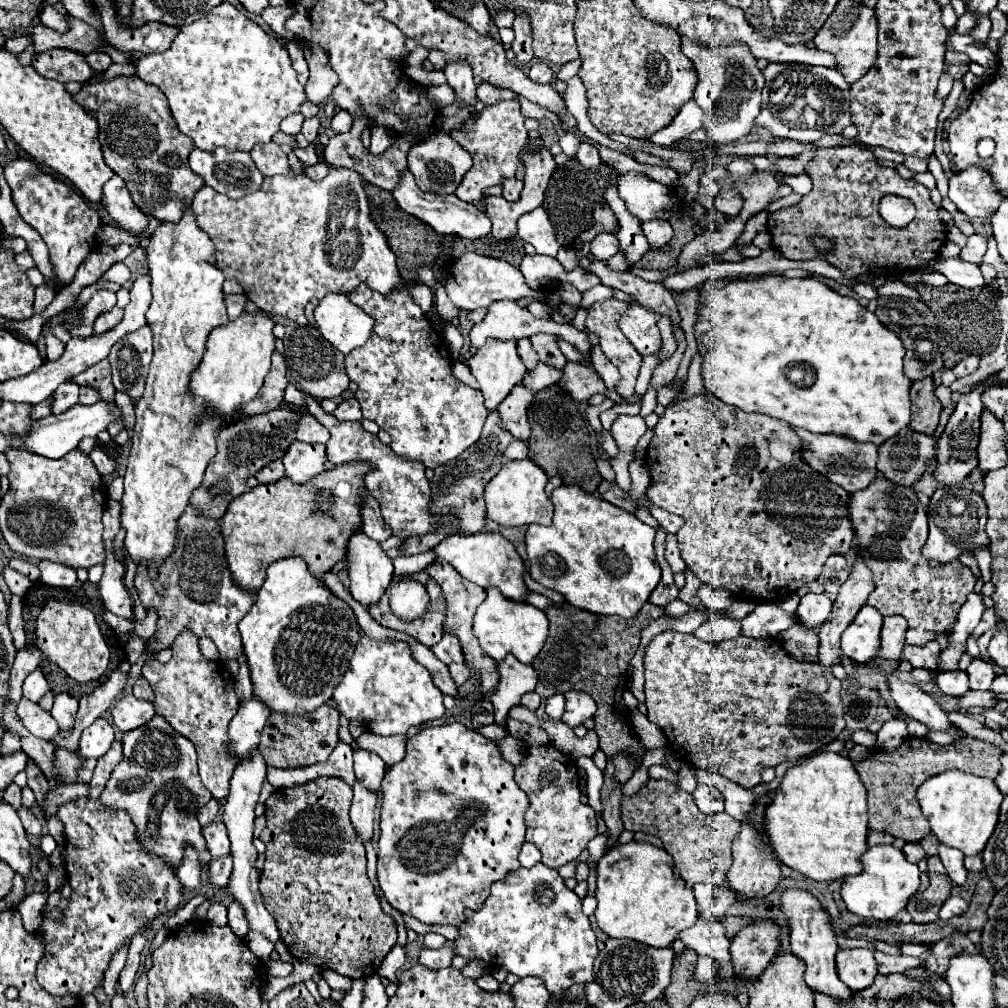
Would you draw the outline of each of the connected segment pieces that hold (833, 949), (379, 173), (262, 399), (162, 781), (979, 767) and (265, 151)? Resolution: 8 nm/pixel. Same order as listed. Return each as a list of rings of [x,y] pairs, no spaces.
[[[786,888],[780,894],[780,910],[788,918],[790,950],[806,962],[806,974],[804,974],[806,984],[816,992],[824,992],[836,1000],[848,1000],[852,996],[852,990],[838,978],[834,962],[834,956],[838,952],[836,928],[832,926],[832,916],[822,908],[820,900],[806,890]]]
[[[362,112],[352,114],[354,120],[352,128],[340,136],[332,136],[328,146],[324,148],[324,160],[330,166],[342,166],[342,168],[352,168],[356,170],[364,180],[368,180],[370,184],[384,188],[388,192],[396,190],[398,182],[400,182],[400,174],[404,170],[408,170],[408,150],[412,148],[412,142],[408,142],[408,138],[396,138],[396,142],[382,156],[372,156],[368,154],[368,150],[362,146],[361,133],[368,127],[368,120]]]
[[[276,350],[272,356],[272,368],[264,380],[264,386],[262,386],[260,394],[256,396],[256,400],[252,400],[248,406],[244,406],[244,414],[254,416],[254,414],[268,412],[268,410],[276,410],[284,400],[286,386],[288,386],[286,362],[284,362],[284,356]]]
[[[156,716],[152,722],[126,732],[122,738],[124,758],[114,768],[100,802],[110,810],[128,812],[132,824],[136,826],[138,844],[164,860],[172,870],[184,860],[184,850],[190,844],[198,852],[202,870],[206,872],[212,858],[206,848],[202,828],[198,824],[198,812],[204,804],[212,800],[210,790],[200,780],[196,766],[196,750],[188,738],[174,732],[164,718]]]
[[[908,738],[902,746],[892,754],[890,760],[890,752],[872,752],[866,760],[862,760],[856,770],[868,790],[868,828],[878,830],[878,832],[888,832],[896,838],[902,838],[906,842],[918,842],[922,840],[928,832],[928,820],[922,816],[920,804],[916,800],[916,790],[918,786],[936,776],[942,774],[946,770],[960,770],[960,772],[970,772],[976,776],[984,776],[984,778],[996,778],[998,770],[1000,770],[1000,748],[990,746],[982,740],[970,738],[968,742],[956,742],[956,744],[948,744],[948,746],[940,746],[934,744],[926,738]]]
[[[268,142],[268,144],[256,144],[252,148],[252,160],[256,162],[258,170],[264,176],[272,176],[272,174],[286,174],[288,172],[288,158],[286,152],[276,144],[276,142]]]

